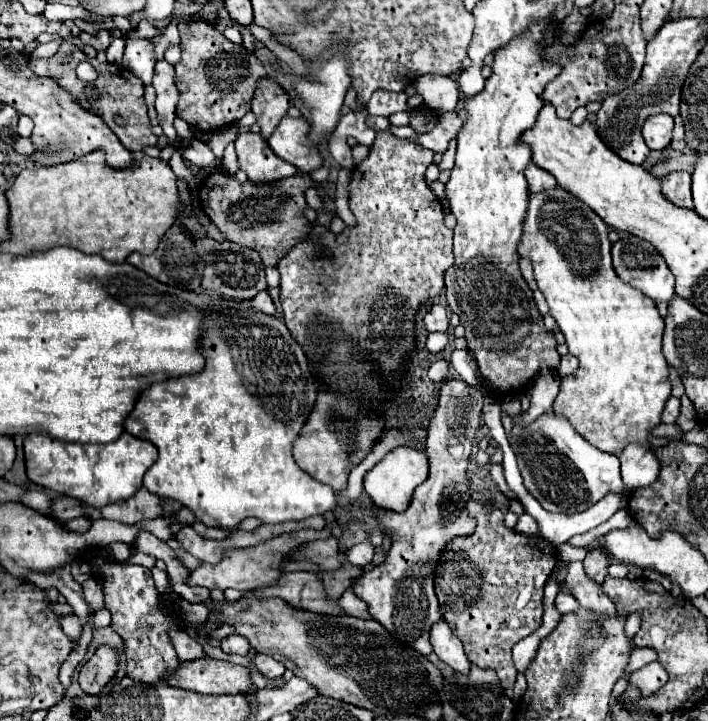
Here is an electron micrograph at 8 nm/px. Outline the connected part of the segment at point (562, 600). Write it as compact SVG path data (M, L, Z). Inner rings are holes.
M564 591L558 593L558 597L556 597L556 609L558 609L562 615L564 615L564 613L574 613L578 607L580 607L578 601L576 601L570 593L564 593Z

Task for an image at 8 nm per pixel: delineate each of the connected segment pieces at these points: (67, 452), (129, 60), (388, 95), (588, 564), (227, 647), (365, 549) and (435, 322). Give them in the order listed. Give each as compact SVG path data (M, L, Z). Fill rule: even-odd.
M126 431L114 443L106 445L64 443L46 435L28 435L24 439L24 457L26 473L32 483L102 509L110 503L126 501L126 497L132 497L142 487L142 477L158 459L158 449L150 441Z
M126 39L126 51L122 65L132 71L144 85L152 85L152 79L156 75L154 65L154 45L152 39Z
M376 91L368 101L366 109L370 115L392 115L398 111L406 111L406 93L392 93L392 91Z
M590 549L586 559L584 559L584 569L586 569L586 575L596 581L598 585L602 585L604 577L608 575L606 573L606 567L608 567L608 555L602 551L602 549Z
M228 635L222 639L222 651L224 653L236 653L236 655L248 655L250 643L242 635Z
M364 539L362 543L348 549L348 561L352 565L366 567L372 561L372 555L374 555L374 545L370 543L370 539Z
M432 305L430 311L424 315L424 323L426 323L426 331L432 333L432 331L440 331L440 333L446 333L450 323L448 323L448 313L442 305Z

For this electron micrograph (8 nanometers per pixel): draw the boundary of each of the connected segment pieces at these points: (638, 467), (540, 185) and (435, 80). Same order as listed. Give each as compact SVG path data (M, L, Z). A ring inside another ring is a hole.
M632 443L622 451L620 467L622 467L622 481L628 487L628 491L634 491L642 485L650 485L658 477L660 469L654 451L638 443Z
M534 163L526 167L526 179L528 179L530 193L544 193L544 191L550 191L556 187L554 177L550 173L542 171L540 167L536 167Z
M422 75L416 79L416 91L424 97L424 103L438 111L454 111L458 105L458 85L452 77L444 77L444 75Z

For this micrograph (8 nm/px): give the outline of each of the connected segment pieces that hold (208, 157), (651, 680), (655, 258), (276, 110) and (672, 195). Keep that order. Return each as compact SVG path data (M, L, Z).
M194 139L184 151L182 151L182 157L188 159L190 163L194 163L196 167L200 169L208 169L208 167L222 167L222 159L218 159L210 147L198 139Z
M658 661L648 663L646 667L642 667L642 669L638 669L638 671L634 671L630 675L630 683L636 685L636 687L640 687L640 691L642 691L644 697L652 695L666 681L668 681L668 675L666 675L666 671L662 669L662 665Z
M626 235L624 239L616 241L612 245L612 261L614 261L614 269L616 275L626 281L628 285L640 289L646 297L650 297L654 303L670 303L674 297L674 275L670 273L664 257L646 241L634 237L634 235Z
M262 79L258 83L258 89L252 99L252 113L256 115L256 123L260 125L262 139L268 139L272 135L280 119L286 115L288 107L290 99L276 81Z
M672 171L668 175L664 175L660 179L662 183L662 193L668 197L668 201L672 201L678 207L684 209L692 209L692 175L684 173L684 171Z

